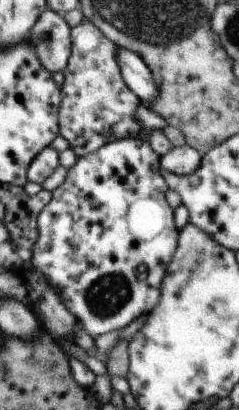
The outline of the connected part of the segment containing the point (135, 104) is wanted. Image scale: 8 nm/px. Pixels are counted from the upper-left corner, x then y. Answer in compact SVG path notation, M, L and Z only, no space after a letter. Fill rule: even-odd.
M83 19L72 31L72 58L62 71L65 82L61 86L61 103L59 106L59 130L68 141L69 147L77 157L95 153L101 146L118 139L138 139L143 126L136 120L136 110L143 104L124 82L123 72L117 59L118 48L110 42L89 20Z

